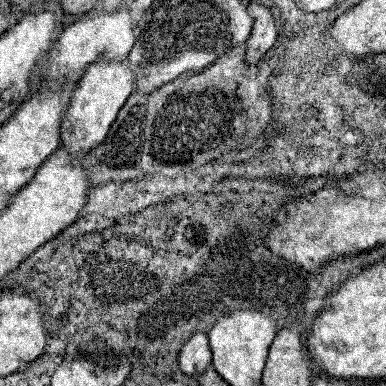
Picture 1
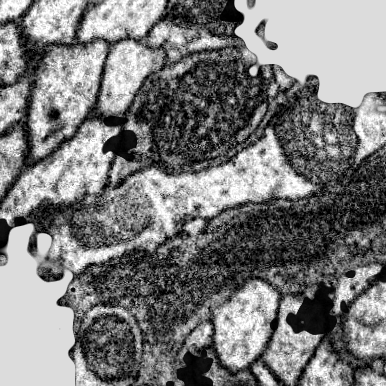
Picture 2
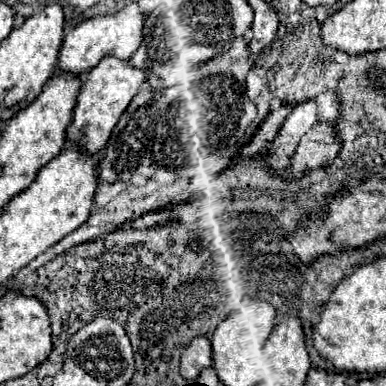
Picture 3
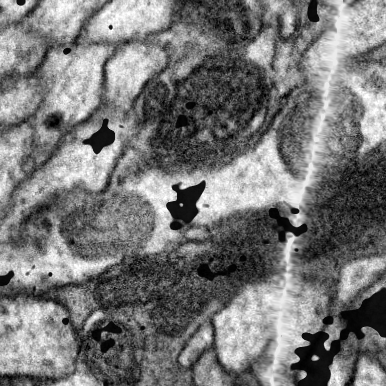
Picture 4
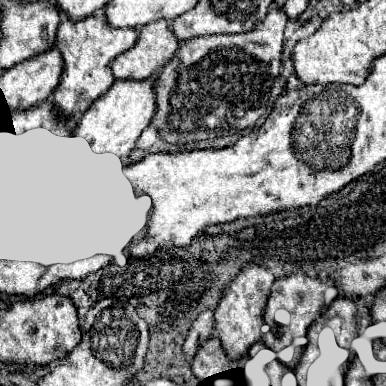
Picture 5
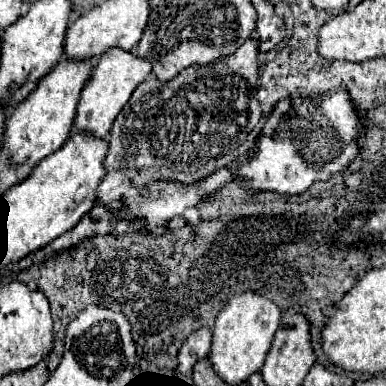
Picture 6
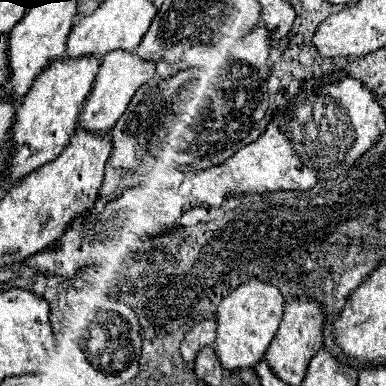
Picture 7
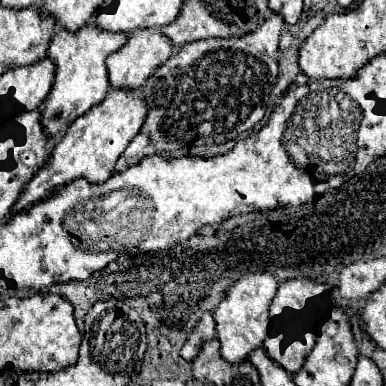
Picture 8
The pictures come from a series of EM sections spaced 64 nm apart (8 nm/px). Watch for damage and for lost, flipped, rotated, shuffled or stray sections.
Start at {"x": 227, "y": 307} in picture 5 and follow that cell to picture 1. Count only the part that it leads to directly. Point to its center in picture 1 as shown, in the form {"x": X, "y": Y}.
{"x": 240, "y": 344}

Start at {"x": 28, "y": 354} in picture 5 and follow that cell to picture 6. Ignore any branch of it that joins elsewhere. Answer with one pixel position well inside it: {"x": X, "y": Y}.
{"x": 15, "y": 329}

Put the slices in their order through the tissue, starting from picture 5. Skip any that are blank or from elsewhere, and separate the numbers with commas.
5, 8, 4, 2, 7, 6, 3, 1

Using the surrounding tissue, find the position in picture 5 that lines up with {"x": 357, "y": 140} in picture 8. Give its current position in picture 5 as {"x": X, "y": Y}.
{"x": 357, "y": 140}

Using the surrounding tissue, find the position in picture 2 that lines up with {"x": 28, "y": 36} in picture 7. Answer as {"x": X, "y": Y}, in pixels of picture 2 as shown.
{"x": 31, "y": 30}

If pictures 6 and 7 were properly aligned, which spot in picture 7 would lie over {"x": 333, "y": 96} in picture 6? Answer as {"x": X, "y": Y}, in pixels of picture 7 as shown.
{"x": 336, "y": 90}

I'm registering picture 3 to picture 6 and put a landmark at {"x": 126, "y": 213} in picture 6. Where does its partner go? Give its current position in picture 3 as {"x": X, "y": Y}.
{"x": 128, "y": 218}

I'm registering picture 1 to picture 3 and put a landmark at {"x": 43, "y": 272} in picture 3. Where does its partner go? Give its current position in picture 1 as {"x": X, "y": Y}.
{"x": 41, "y": 267}

